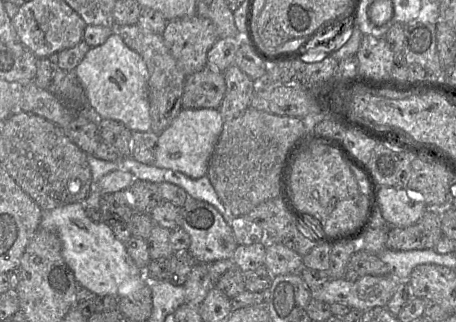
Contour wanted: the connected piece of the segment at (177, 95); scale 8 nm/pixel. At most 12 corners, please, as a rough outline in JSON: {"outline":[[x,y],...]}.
{"outline":[[116,26],[147,66],[151,131],[182,110],[186,76],[162,34]]}

